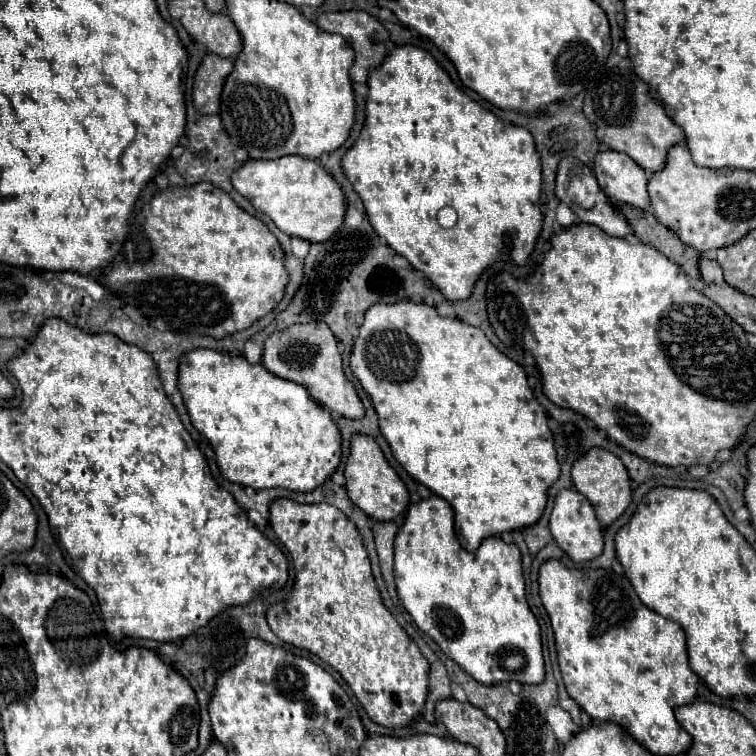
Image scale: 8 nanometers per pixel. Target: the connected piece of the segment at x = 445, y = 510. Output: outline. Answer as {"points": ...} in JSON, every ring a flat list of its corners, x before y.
{"points":[[431,495,409,507,405,523,395,537,395,583,403,607,421,631,425,631,445,655,463,667,475,681,497,685,517,681,539,685,545,679,541,653,541,629,525,599,525,579,519,547,507,545,501,537,489,537,475,553,465,551,453,527,453,507,439,495]]}

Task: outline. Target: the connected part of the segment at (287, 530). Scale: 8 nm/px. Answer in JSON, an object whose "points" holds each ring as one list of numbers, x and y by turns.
{"points":[[279,499,271,505,269,525,291,553,296,572,287,603,277,602,269,607,267,619,273,633,293,647,307,649,339,671,375,723,391,729,409,727,425,707,429,693,429,661,421,655,417,643,405,633,397,619,385,609,371,573,367,549,355,523,333,505,299,505,291,499]]}

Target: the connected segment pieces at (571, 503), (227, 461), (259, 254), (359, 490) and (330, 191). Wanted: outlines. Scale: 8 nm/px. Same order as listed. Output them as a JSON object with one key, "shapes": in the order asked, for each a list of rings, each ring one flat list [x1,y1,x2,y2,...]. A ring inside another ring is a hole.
{"shapes":[[[561,489,557,499,555,499,555,507,549,519,549,529,553,539,557,541,557,545,575,561,593,561,595,557,599,557,603,553,603,529,601,523,595,515,593,505,589,503,589,499,585,499,579,491,575,489]],[[195,349,181,359,179,387,193,419,217,455,221,475,251,489,289,489,309,493,321,487,341,463,341,433,331,413,321,407,305,387,269,373,261,363,253,365,243,355,225,355,213,349]],[[211,181,181,187,181,193,179,189,157,193,151,203,143,205,143,217,143,229,153,245,155,255,147,263,119,263,109,273,101,275,101,279,107,291,117,295,121,303,139,307,149,317,149,323,157,329,223,339,251,327,251,323,271,313,283,299,289,273,285,269,285,253,281,243,259,217,243,211]],[[353,435,351,439,351,455,345,467,345,489,349,499,361,507,369,517,377,521,395,521,399,515,405,515,409,505,409,491,405,483,399,479,395,469,383,457,383,451,375,443,373,437,367,435]],[[287,155,273,161,251,159,233,173,233,185,257,211,271,217,287,235,319,243,327,241,343,225,347,211,345,193,319,161,307,161,299,155]]]}

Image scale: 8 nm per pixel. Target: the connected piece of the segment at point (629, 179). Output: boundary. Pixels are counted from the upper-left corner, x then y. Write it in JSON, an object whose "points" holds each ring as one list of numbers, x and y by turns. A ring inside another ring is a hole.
{"points":[[611,149,601,151,595,159,595,175,607,197,637,209,651,207,647,193,649,177,645,169,625,153,615,153]]}

